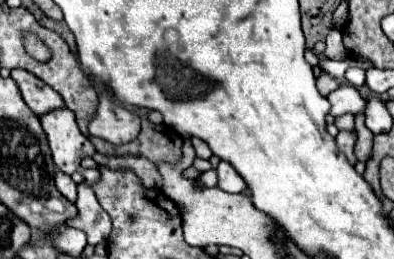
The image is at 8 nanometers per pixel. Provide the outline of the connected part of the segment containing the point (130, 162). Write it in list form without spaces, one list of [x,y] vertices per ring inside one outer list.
[[[95,155],[93,159],[111,171],[133,171],[139,177],[139,181],[143,183],[143,187],[147,187],[147,189],[161,189],[163,177],[161,177],[157,165],[153,165],[147,159],[141,159],[141,157],[105,157],[105,155]]]

